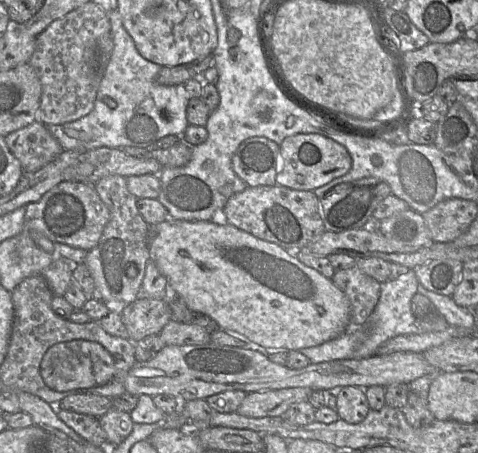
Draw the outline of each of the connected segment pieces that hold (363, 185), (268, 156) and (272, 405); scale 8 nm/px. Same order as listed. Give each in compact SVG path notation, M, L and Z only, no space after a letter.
M374 177L341 183L320 199L320 215L326 231L342 232L374 224L373 212L378 204L392 194L388 183Z
M265 137L249 138L232 156L232 169L249 187L277 185L279 150L277 143Z
M296 387L247 393L236 412L253 418L281 417L291 404L308 400L312 392L307 387Z

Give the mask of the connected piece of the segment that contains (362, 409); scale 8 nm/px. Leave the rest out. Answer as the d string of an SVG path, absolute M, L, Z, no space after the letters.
M356 386L338 389L336 403L339 418L350 424L362 422L370 411L364 389Z

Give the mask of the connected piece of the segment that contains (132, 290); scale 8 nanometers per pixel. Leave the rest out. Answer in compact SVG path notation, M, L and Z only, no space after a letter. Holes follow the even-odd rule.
M110 175L102 178L94 187L110 211L110 219L104 228L98 244L88 251L84 263L94 279L96 290L109 309L124 307L135 301L142 294L142 280L150 258L148 249L150 226L143 219L137 208L137 197L129 192L126 178ZM130 264L138 268L138 275L128 277L126 269Z

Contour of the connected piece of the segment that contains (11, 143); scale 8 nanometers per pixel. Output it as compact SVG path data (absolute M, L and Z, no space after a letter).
M39 121L9 133L5 142L27 173L40 170L64 150L48 127Z

